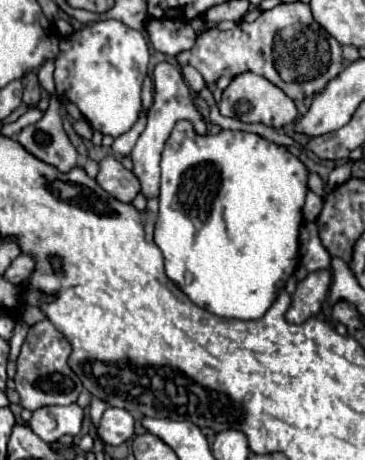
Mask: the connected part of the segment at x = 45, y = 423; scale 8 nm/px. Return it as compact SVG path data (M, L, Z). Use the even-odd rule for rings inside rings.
M78 404L68 406L46 406L38 408L30 418L30 428L44 440L56 442L64 434L76 436L82 428L84 410Z

